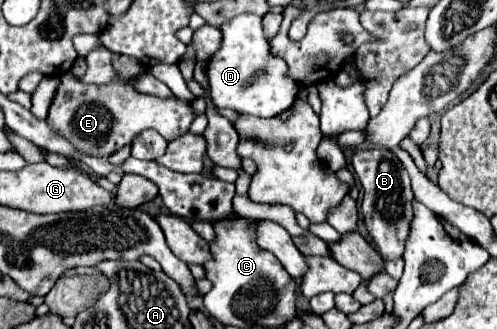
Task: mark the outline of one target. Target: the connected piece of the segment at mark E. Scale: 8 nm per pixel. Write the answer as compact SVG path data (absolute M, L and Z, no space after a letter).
M112 55L112 67L116 71L116 79L108 85L88 85L78 79L72 71L60 75L58 91L52 99L48 119L62 137L70 137L74 147L80 153L90 153L94 157L110 157L124 145L130 145L132 137L146 129L156 129L166 141L172 141L188 131L194 121L192 105L180 101L178 97L160 99L154 95L144 95L136 91L128 81L140 75L140 61L126 55Z

